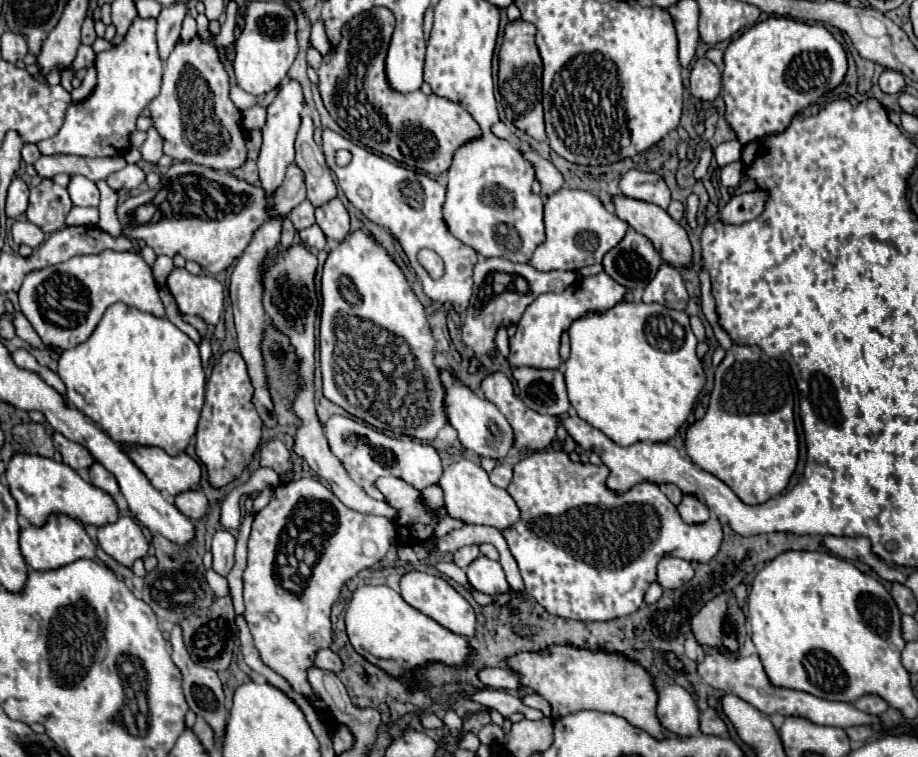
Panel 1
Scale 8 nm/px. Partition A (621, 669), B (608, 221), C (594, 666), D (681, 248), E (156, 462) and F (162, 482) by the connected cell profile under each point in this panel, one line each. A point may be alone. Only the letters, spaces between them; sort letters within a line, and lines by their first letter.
A C
B
D
E F

